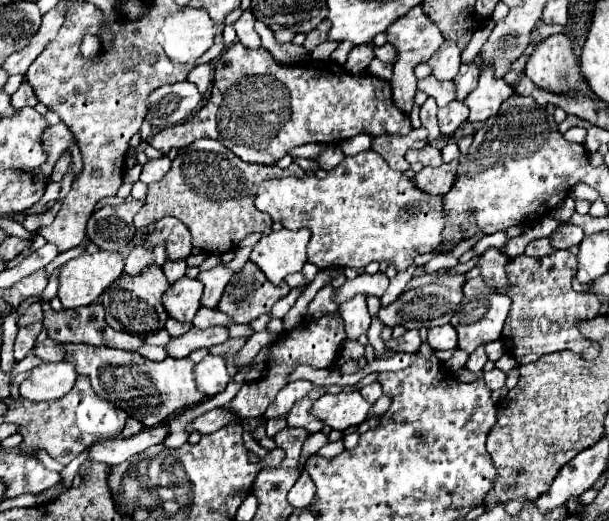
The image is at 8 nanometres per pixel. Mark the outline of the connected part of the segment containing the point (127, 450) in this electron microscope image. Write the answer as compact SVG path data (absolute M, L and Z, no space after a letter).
M160 425L156 429L144 429L134 437L114 437L114 439L102 439L100 443L94 443L88 447L90 461L104 463L104 465L118 465L124 463L128 457L142 453L150 445L158 445L166 439L168 427Z

